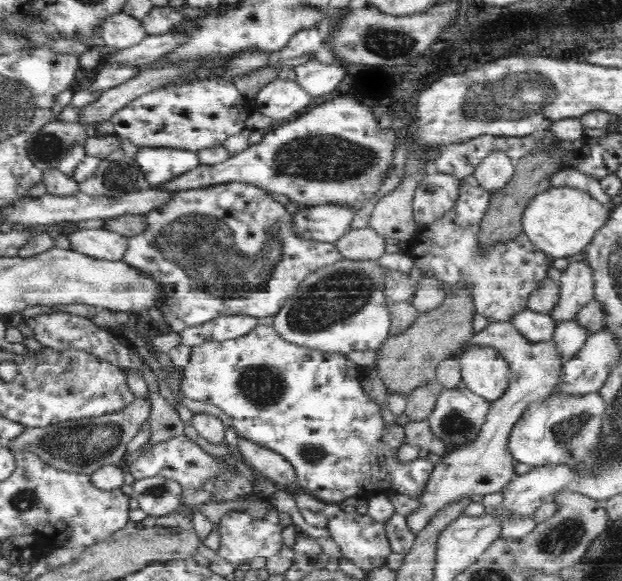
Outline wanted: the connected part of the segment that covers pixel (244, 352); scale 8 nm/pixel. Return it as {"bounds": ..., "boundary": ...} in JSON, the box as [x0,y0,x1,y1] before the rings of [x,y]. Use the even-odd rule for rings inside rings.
{"bounds":[179,324,435,502],"boundary":[[[258,324],[250,333],[246,333],[246,335],[236,339],[205,341],[202,345],[192,346],[190,361],[183,368],[185,376],[181,381],[179,392],[187,400],[203,401],[219,407],[232,419],[233,428],[237,431],[238,436],[263,445],[265,448],[273,449],[283,455],[294,466],[296,474],[294,485],[304,491],[308,491],[308,494],[316,497],[316,499],[322,499],[325,502],[342,501],[346,497],[354,497],[354,495],[362,495],[362,493],[372,495],[370,491],[376,491],[376,494],[384,494],[384,491],[388,491],[388,489],[416,498],[419,493],[423,492],[424,486],[430,481],[431,471],[435,465],[431,464],[427,458],[418,457],[406,463],[402,463],[396,458],[398,449],[404,444],[404,428],[396,423],[392,426],[386,426],[380,414],[380,405],[372,397],[369,397],[368,393],[362,388],[359,368],[359,366],[354,364],[354,361],[346,358],[346,354],[313,350],[290,343],[278,335],[273,325]]]}

